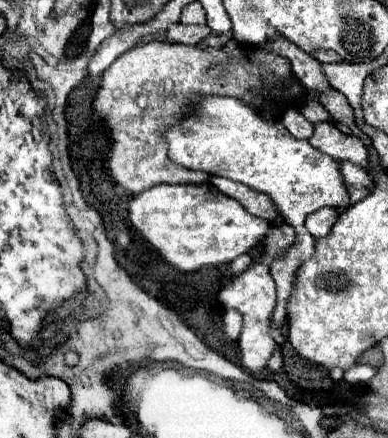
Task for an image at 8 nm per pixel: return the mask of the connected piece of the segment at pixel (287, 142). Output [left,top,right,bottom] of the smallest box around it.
[163,95,349,327]

